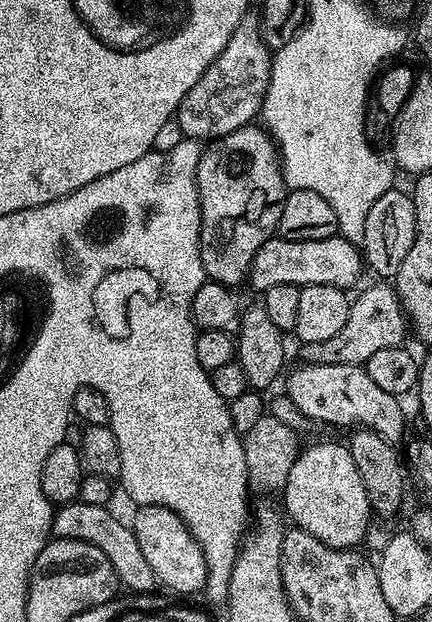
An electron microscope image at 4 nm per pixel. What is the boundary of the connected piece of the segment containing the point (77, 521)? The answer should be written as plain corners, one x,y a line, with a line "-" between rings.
79,500
63,503
52,515
52,533
57,538
94,544
94,548
106,552
106,560
110,560
121,587
129,586
133,595
151,595
158,586
154,568
150,568
146,556
142,556
142,548
138,548
131,525
124,523
123,526
110,511
108,506
86,504

